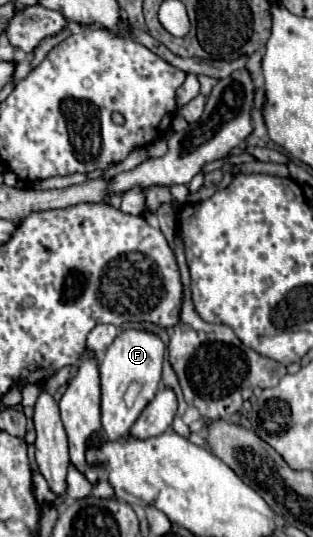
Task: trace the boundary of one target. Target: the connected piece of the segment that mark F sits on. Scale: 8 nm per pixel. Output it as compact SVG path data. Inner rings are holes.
M124 329L116 341L112 341L112 345L104 351L102 359L100 359L100 381L102 381L102 431L104 437L108 439L118 439L120 435L128 433L130 427L134 425L134 421L138 419L140 411L146 407L146 403L150 403L160 387L160 379L162 379L162 359L164 359L164 351L166 345L164 341L152 333L152 331L144 331L144 329ZM138 379L142 383L142 391L136 397L132 407L126 407L124 403L124 391L130 385L130 381Z

